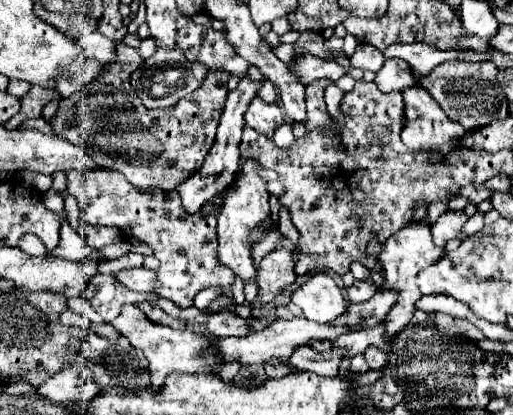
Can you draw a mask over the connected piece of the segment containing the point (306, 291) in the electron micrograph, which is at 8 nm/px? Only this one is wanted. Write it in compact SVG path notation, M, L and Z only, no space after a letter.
M314 273L304 285L300 285L296 291L290 293L292 303L296 303L302 311L304 317L310 321L318 321L318 323L328 323L332 319L336 319L338 315L342 315L348 307L348 301L342 295L342 289L336 285L336 281L328 275L328 273Z

